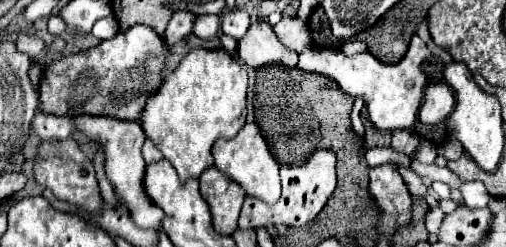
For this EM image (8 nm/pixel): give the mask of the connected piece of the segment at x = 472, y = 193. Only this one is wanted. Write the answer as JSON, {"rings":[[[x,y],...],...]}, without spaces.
{"rings":[[[482,182],[462,184],[460,190],[462,190],[462,196],[464,196],[464,204],[468,208],[484,208],[484,206],[488,206],[490,194],[488,194],[488,190],[484,188]]]}

